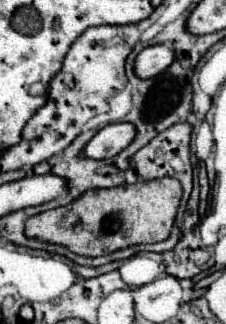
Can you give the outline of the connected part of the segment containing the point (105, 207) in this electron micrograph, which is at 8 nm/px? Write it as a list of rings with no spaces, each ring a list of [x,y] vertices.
[[[152,179],[134,185],[118,185],[106,191],[86,191],[80,199],[66,207],[44,211],[26,221],[26,237],[44,243],[68,247],[76,255],[100,257],[140,243],[158,243],[170,237],[176,209],[182,199],[178,179]]]

